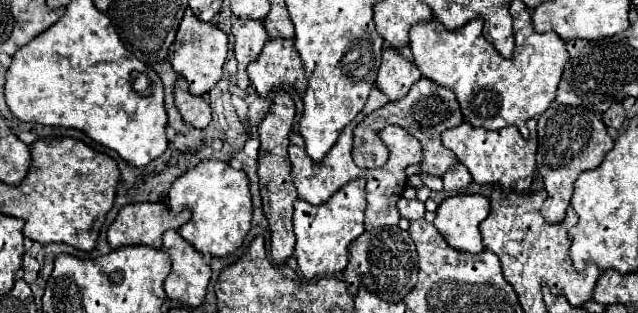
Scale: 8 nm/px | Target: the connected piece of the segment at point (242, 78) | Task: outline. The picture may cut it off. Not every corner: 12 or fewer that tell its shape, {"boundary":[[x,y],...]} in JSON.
{"boundary":[[234,19],[236,83],[248,89],[246,65],[256,61],[268,35],[252,19]]}

